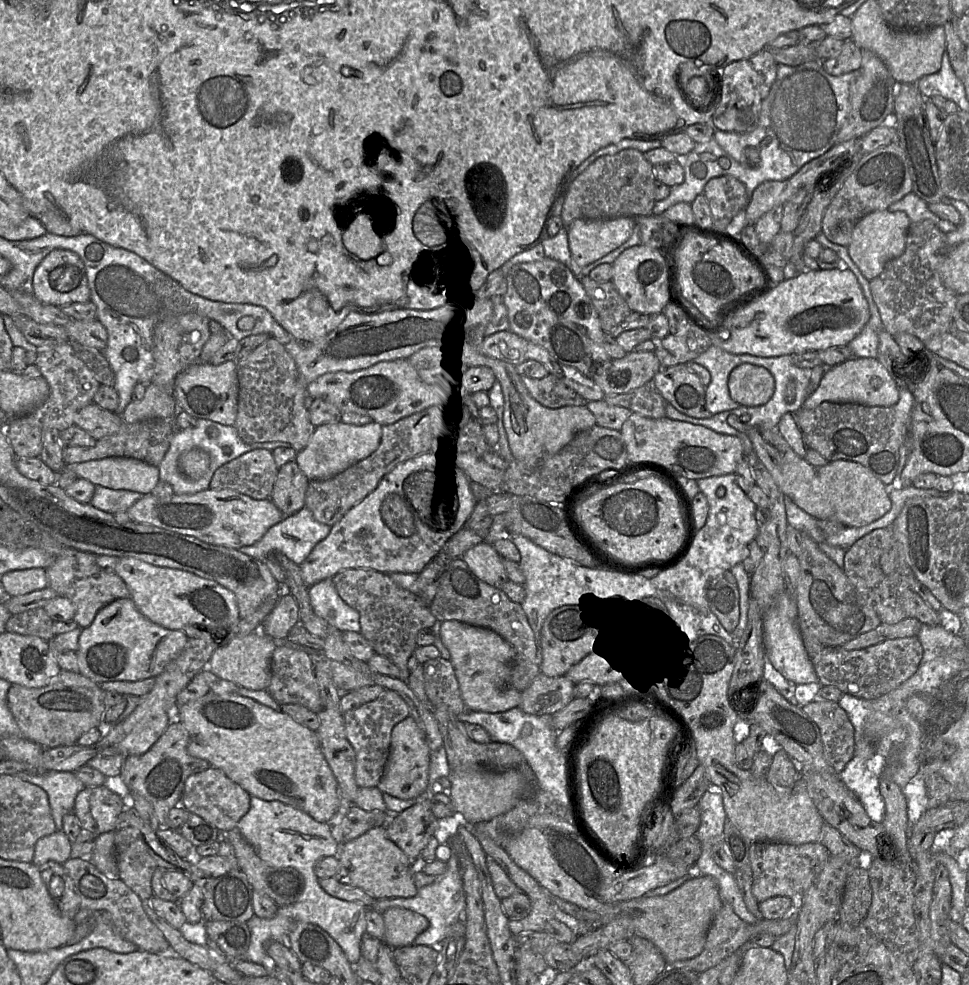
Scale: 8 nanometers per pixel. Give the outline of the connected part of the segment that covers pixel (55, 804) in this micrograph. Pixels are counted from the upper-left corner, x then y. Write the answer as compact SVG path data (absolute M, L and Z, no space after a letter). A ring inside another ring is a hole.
M50 771L43 773L17 773L15 776L41 787L47 793L56 830L62 831L63 817L73 812L77 794L86 787L76 776L75 772Z

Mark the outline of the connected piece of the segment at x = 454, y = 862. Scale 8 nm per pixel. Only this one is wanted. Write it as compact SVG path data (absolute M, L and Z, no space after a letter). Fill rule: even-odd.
M450 846L450 858L446 862L446 865L446 871L442 875L437 876L432 884L419 889L414 897L379 899L375 900L370 907L381 915L389 908L401 907L410 909L424 916L429 921L429 927L415 938L413 944L433 947L438 953L441 950L441 942L448 928L462 919L466 909L466 895L463 889L460 862L452 846Z

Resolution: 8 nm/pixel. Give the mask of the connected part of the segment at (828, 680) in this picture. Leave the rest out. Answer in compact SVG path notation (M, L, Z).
M917 636L886 640L859 650L824 648L809 657L821 686L832 685L843 693L872 699L897 688L918 669L923 647Z

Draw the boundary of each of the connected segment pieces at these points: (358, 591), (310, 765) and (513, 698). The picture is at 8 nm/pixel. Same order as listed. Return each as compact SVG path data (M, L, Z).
M345 569L331 578L339 597L359 613L360 628L358 632L367 640L374 653L384 656L399 669L399 677L407 681L409 670L407 662L413 654L416 645L416 635L422 629L431 629L436 618L426 604L417 594L397 585L388 574L370 569Z
M209 692L180 706L176 720L188 731L188 753L208 761L211 767L222 770L251 796L268 801L281 801L321 823L326 823L335 813L340 800L340 789L324 757L318 735L316 731L299 724L288 714L238 694L218 695Z
M450 620L441 622L440 638L450 652L450 662L469 711L498 713L519 707L521 692L510 683L515 652L501 636L489 629Z

